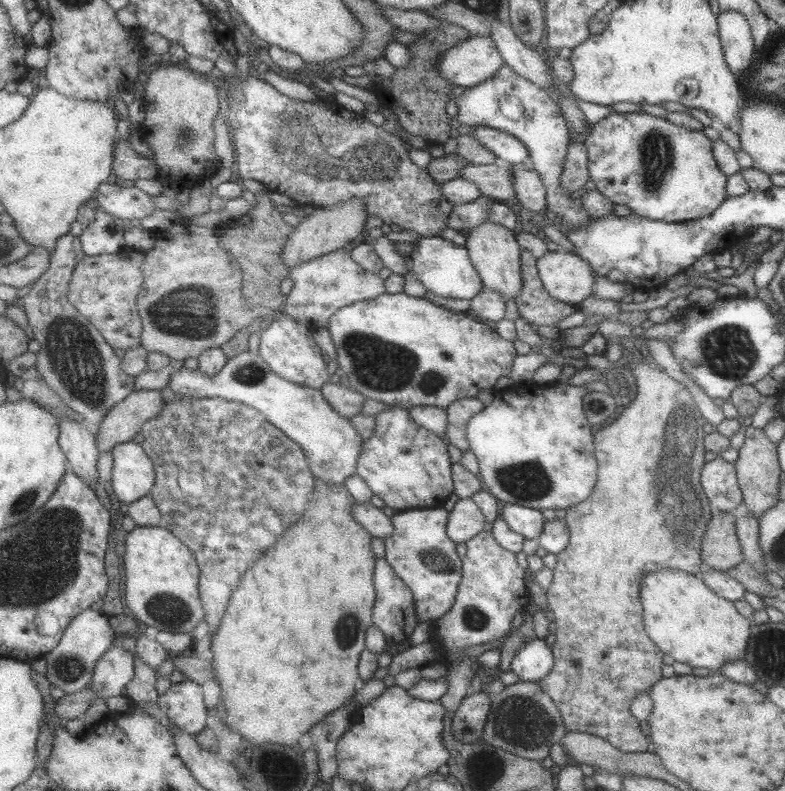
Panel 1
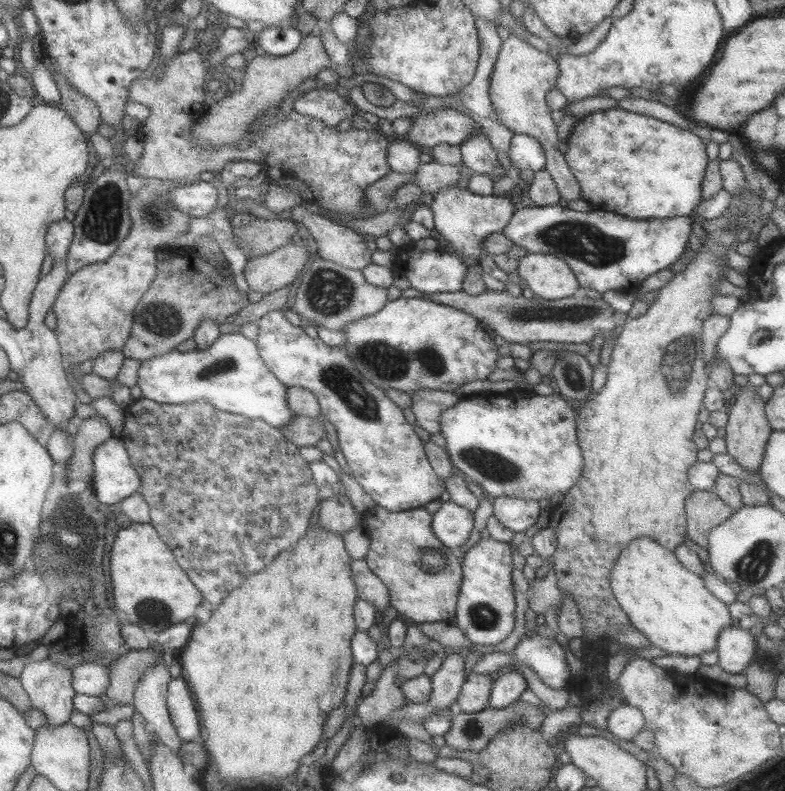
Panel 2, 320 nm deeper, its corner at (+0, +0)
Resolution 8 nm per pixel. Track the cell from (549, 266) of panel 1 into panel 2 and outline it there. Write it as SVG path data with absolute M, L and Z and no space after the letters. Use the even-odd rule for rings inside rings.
M528 253L520 259L517 276L528 286L527 293L558 300L579 292L577 276L563 259L548 254Z

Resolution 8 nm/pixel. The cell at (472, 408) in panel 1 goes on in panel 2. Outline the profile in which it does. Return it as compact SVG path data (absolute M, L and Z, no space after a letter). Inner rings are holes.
M420 390L411 396L411 410L416 417L417 424L429 434L441 434L439 432L441 412L462 400L462 396L456 396L454 392L436 390Z

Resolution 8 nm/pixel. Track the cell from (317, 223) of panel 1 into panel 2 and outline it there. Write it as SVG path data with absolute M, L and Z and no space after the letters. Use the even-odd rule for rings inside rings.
M291 241L270 254L248 259L243 270L244 278L250 291L267 295L292 285L311 258L306 246Z

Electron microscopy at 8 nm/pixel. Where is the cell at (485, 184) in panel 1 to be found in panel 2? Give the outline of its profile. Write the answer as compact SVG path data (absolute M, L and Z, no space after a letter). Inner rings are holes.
M434 160L428 164L421 164L418 166L413 184L424 191L425 194L434 194L456 186L460 182L460 169L459 166L444 166L436 163Z

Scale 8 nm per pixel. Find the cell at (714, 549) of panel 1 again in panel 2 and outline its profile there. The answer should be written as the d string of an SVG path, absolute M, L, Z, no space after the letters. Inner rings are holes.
M694 489L686 497L685 511L688 538L707 548L712 528L728 520L735 510L713 490Z

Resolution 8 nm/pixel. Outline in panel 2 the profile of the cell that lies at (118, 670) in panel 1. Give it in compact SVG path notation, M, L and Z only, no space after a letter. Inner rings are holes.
M80 663L72 668L71 683L74 690L88 696L100 696L110 684L108 667L96 663Z

